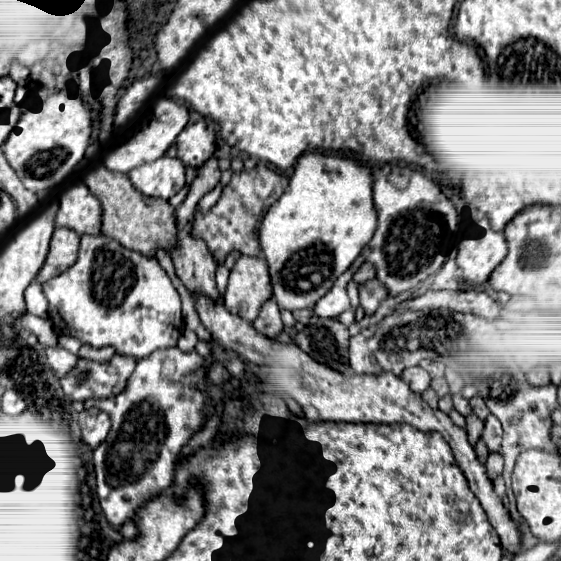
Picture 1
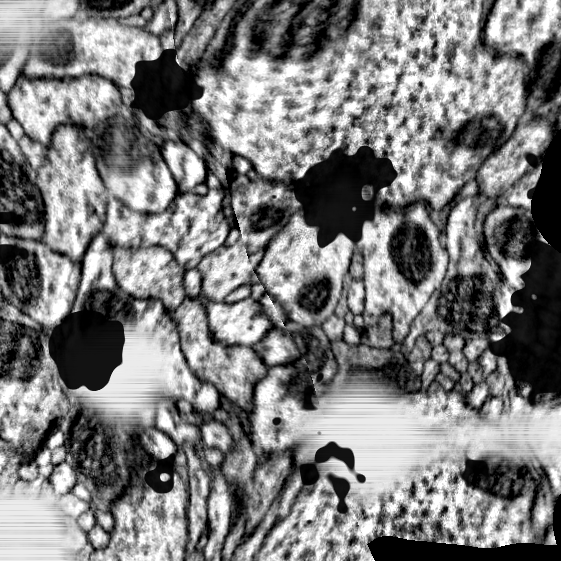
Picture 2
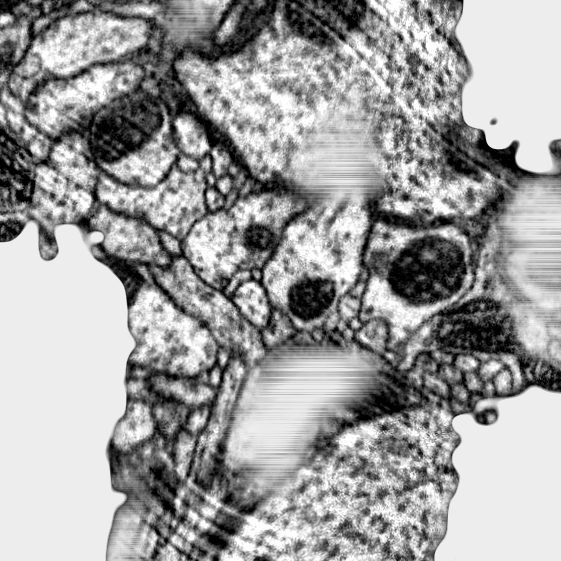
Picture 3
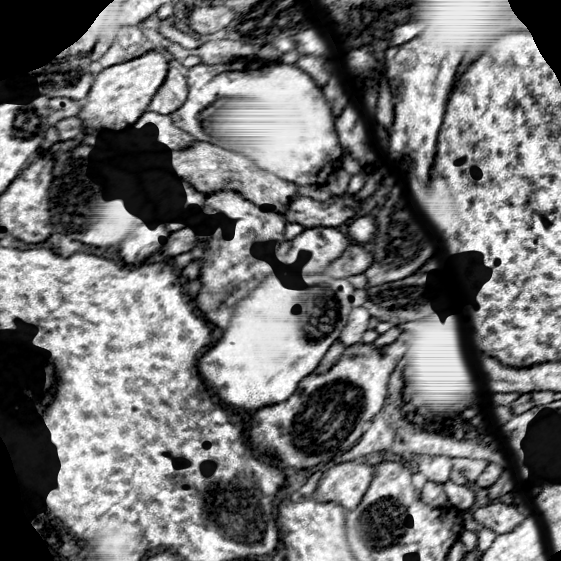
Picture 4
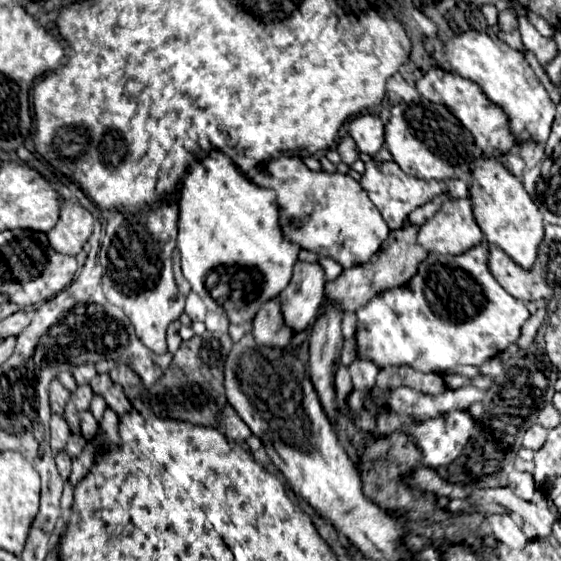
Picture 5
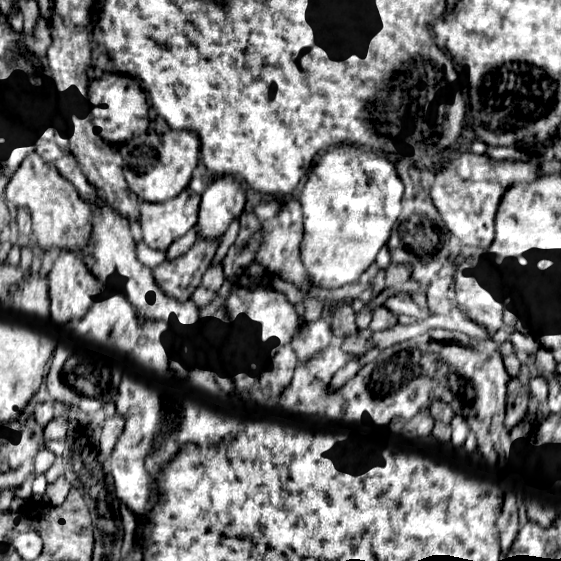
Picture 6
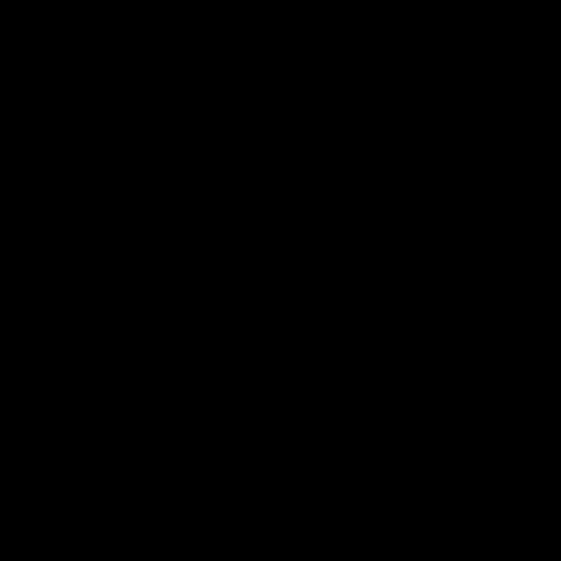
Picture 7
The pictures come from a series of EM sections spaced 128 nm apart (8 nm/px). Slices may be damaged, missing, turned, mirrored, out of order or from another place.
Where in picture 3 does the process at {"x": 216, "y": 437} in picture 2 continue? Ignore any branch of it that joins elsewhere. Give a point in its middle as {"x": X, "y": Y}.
{"x": 188, "y": 390}

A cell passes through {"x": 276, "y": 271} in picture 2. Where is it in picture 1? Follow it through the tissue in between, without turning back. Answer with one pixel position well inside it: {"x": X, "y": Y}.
{"x": 318, "y": 228}

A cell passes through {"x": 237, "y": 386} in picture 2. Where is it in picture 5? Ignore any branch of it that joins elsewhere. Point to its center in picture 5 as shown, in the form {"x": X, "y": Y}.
{"x": 397, "y": 261}

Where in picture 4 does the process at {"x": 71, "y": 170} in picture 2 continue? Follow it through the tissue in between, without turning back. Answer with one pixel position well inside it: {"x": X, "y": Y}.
{"x": 120, "y": 95}

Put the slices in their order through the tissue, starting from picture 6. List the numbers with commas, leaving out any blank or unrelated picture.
6, 1, 4, 5, 3, 2

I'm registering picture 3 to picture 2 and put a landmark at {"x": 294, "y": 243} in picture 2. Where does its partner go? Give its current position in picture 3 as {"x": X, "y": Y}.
{"x": 288, "y": 260}

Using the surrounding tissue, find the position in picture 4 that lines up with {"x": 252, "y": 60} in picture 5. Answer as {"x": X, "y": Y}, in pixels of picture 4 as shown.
{"x": 113, "y": 377}

